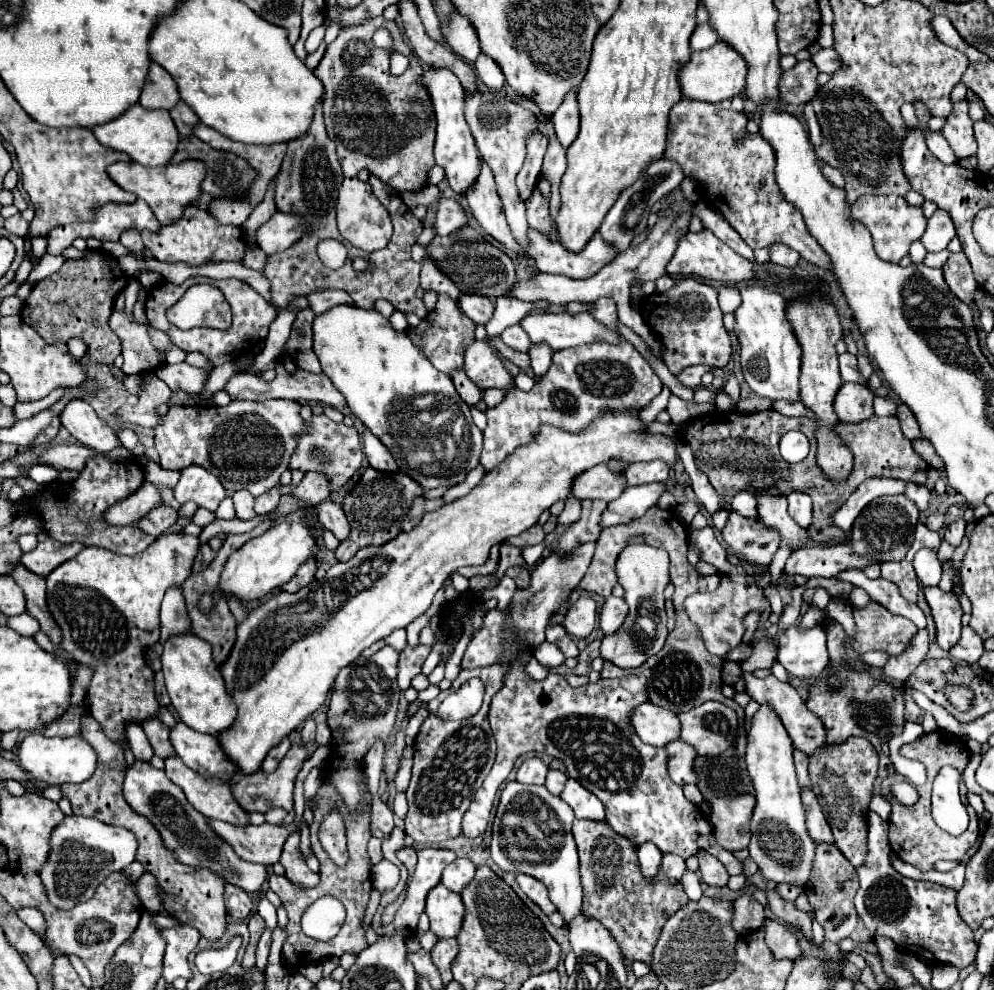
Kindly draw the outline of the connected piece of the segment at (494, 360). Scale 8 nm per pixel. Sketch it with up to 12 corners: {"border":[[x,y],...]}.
{"border":[[489,341],[467,347],[465,373],[477,387],[513,389]]}

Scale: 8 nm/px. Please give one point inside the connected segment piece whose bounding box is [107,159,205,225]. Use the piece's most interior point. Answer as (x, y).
(168, 189)

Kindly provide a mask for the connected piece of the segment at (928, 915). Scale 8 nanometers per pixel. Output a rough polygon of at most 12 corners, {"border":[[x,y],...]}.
{"border":[[869,811],[855,909],[873,937],[957,969],[975,959],[957,891],[891,867]]}

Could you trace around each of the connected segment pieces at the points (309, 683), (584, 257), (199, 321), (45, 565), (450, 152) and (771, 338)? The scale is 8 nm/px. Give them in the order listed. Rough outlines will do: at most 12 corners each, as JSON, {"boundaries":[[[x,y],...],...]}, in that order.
{"boundaries":[[[607,413],[541,427],[465,497],[237,625],[219,665],[235,777],[325,703],[575,475],[675,467],[677,439]],[[529,229],[541,273],[589,279],[611,263],[597,233],[579,253]],[[193,285],[166,312],[177,327],[231,327],[211,285]],[[39,531],[37,547],[23,553],[29,571],[47,577],[85,547],[59,543]],[[425,67],[437,117],[435,163],[453,191],[479,175],[463,115],[463,87],[449,69]],[[739,285],[735,335],[747,385],[799,399],[801,349],[785,299]]]}

